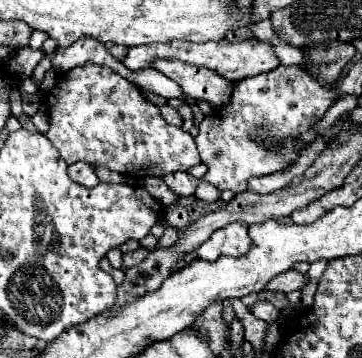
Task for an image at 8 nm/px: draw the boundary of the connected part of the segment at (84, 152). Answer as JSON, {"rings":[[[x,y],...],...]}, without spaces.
{"rings":[[[85,64],[61,74],[53,92],[47,94],[45,104],[51,124],[45,136],[67,164],[81,160],[127,176],[161,178],[169,172],[185,172],[201,162],[191,134],[167,124],[159,108],[145,100],[135,84],[121,78],[111,68]]]}

